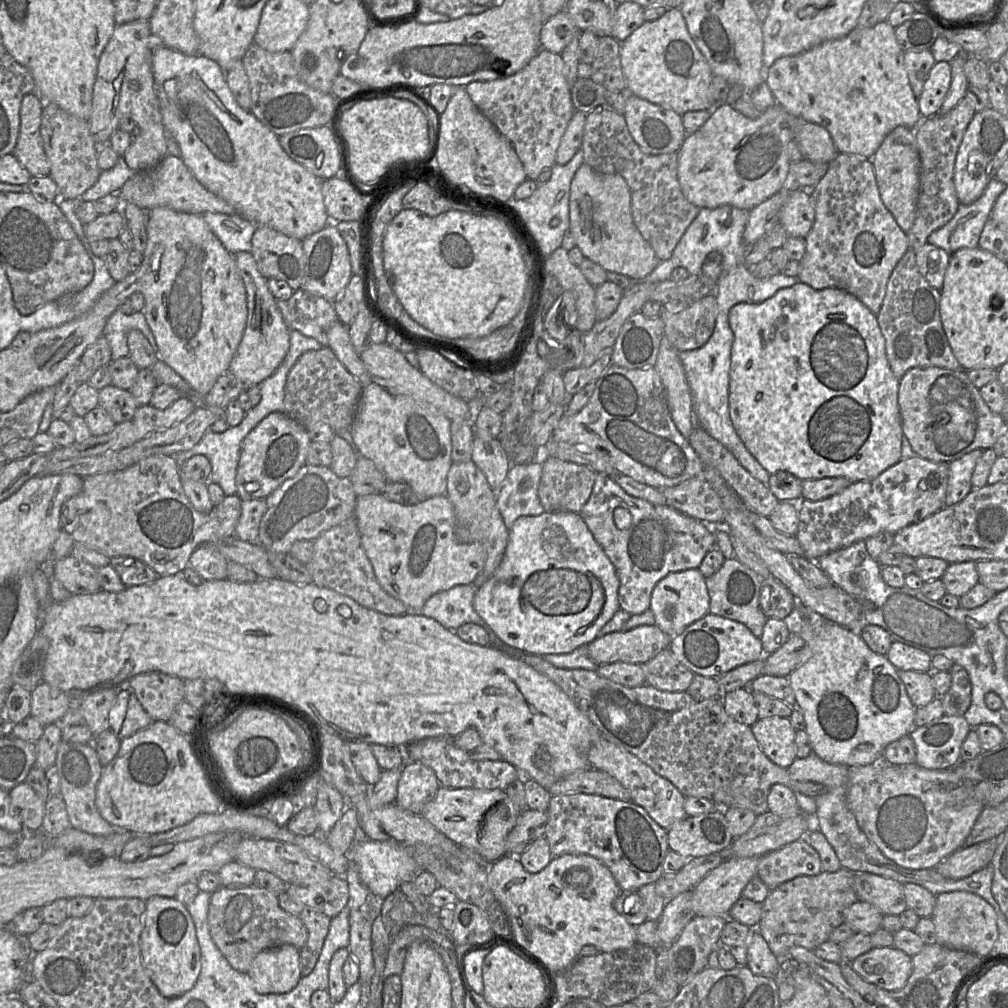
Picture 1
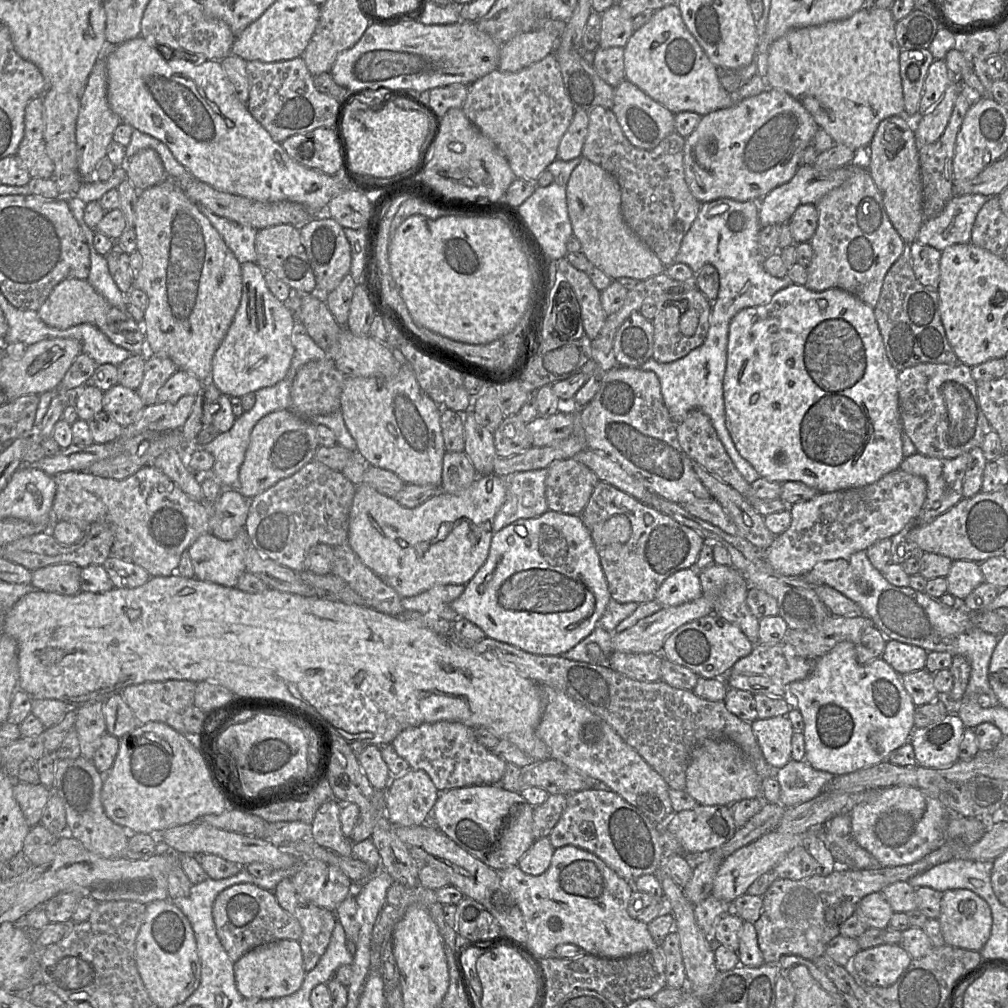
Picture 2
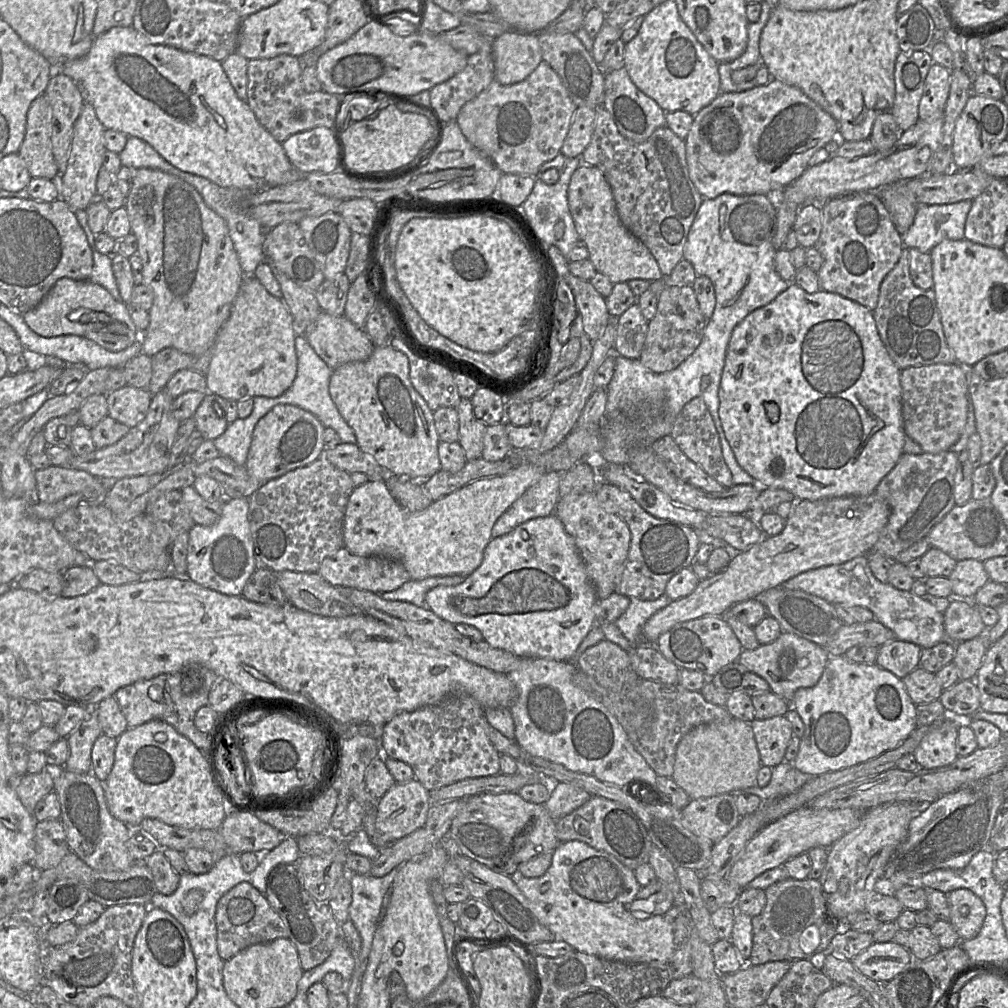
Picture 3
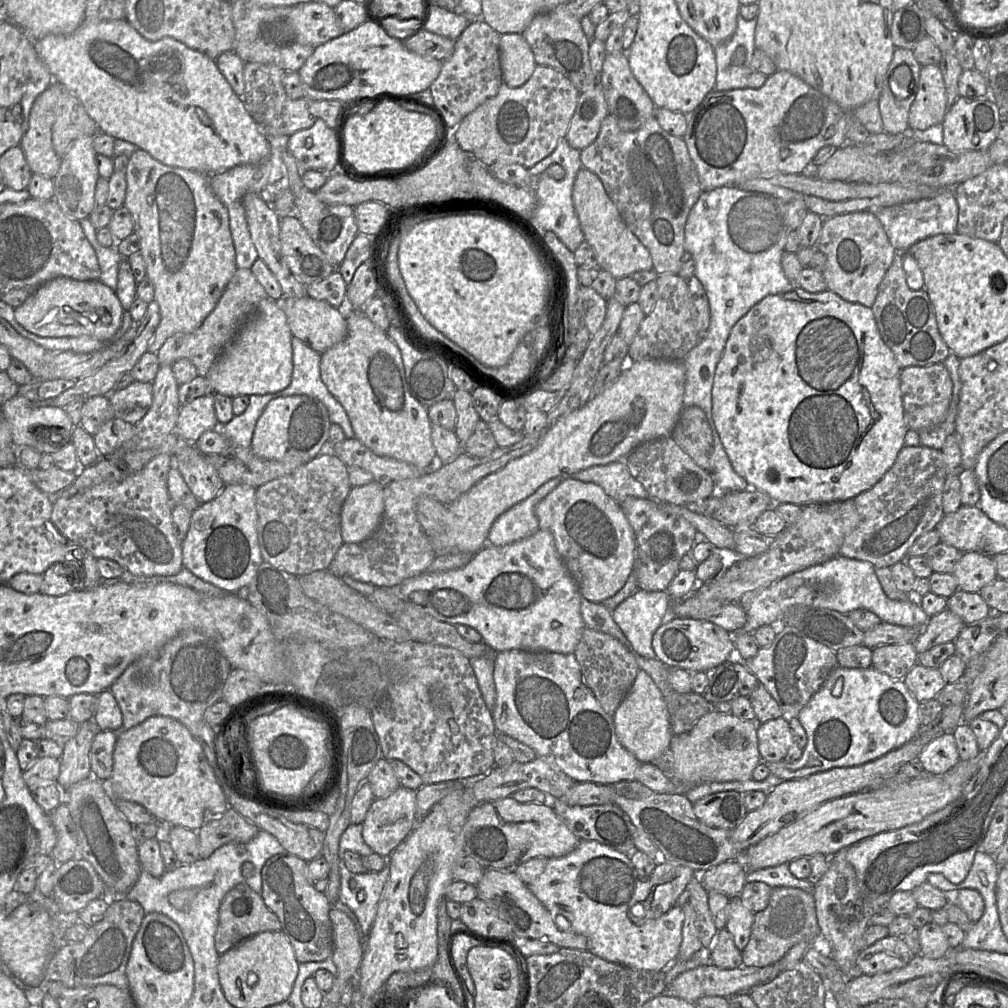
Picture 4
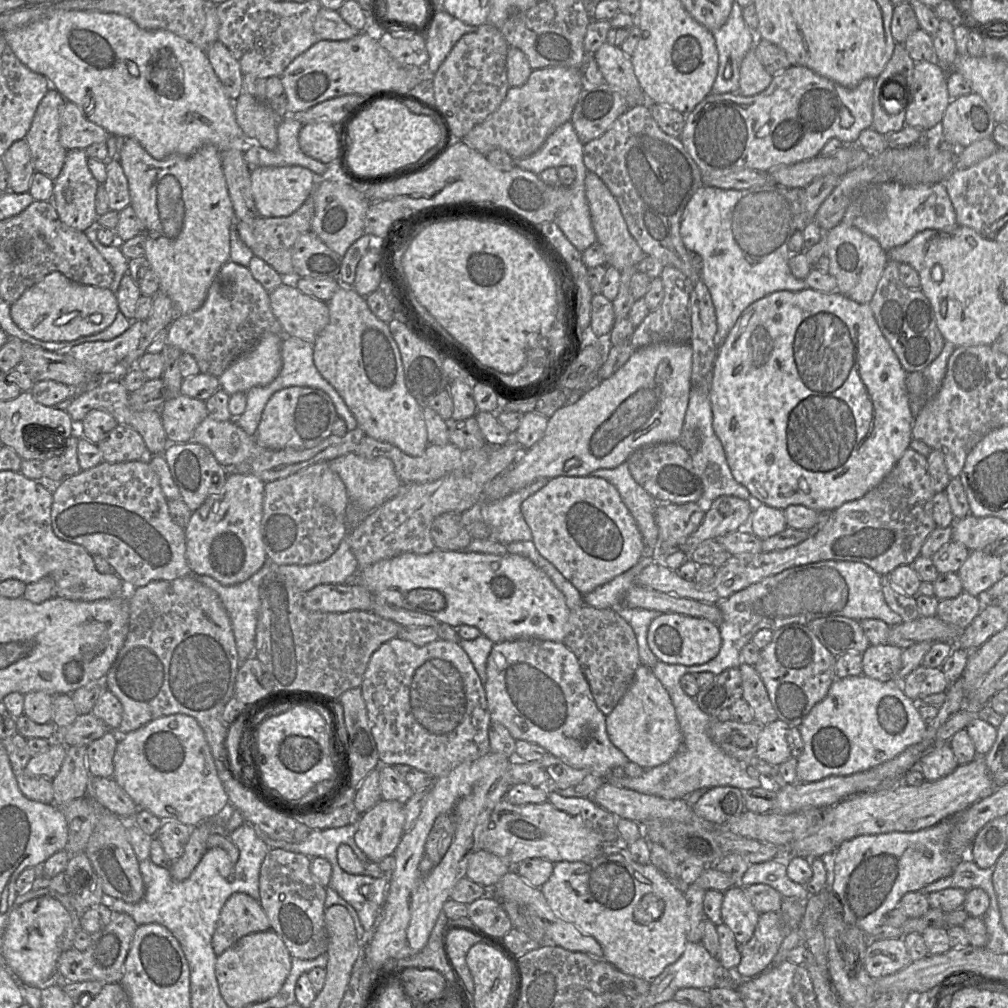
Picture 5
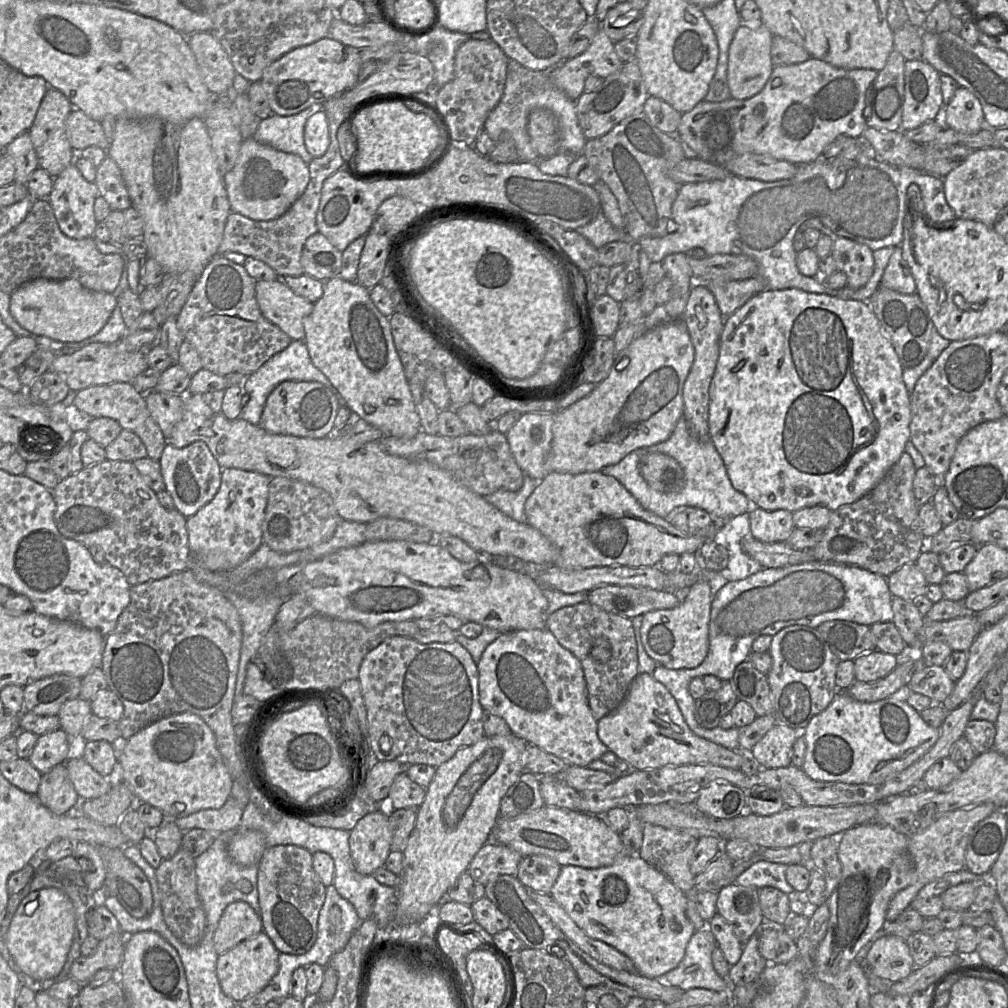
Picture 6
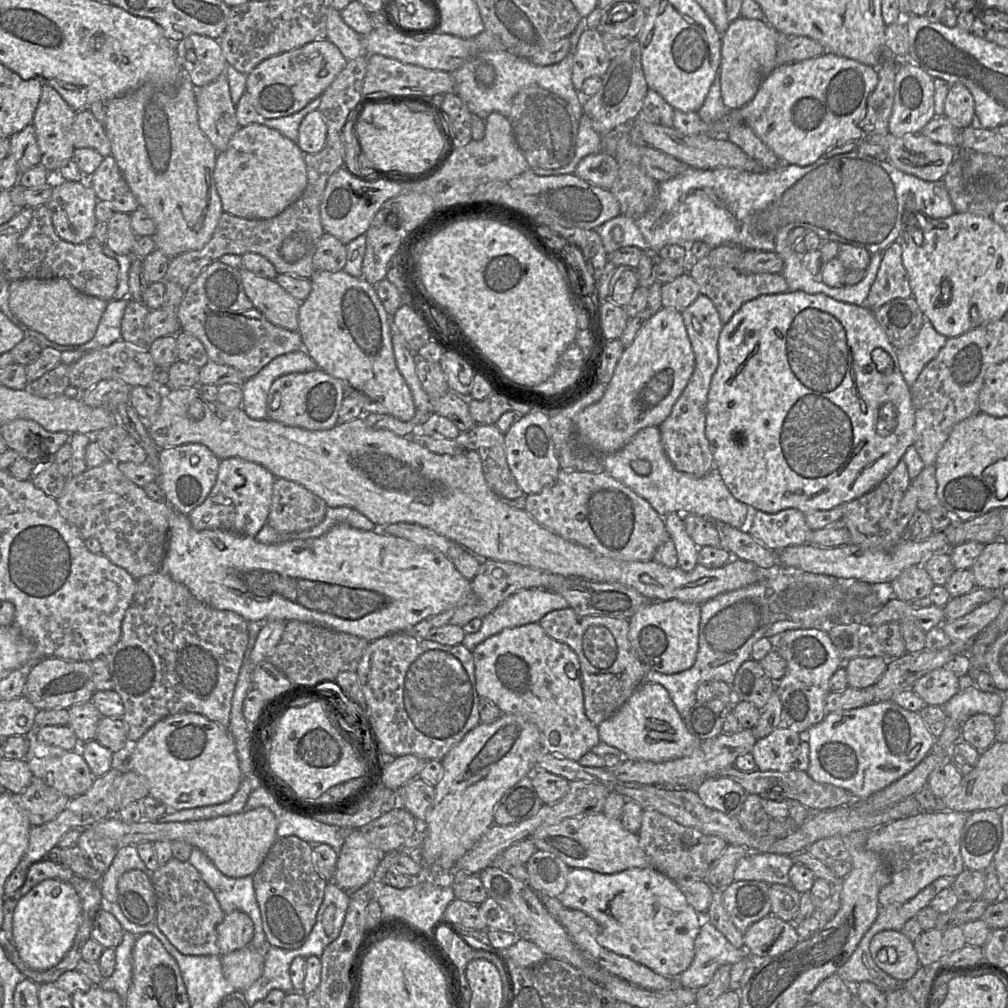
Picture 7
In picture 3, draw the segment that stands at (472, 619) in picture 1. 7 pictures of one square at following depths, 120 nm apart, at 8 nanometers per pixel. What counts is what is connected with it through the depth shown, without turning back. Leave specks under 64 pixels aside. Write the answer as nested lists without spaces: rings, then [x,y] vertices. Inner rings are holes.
[[[434,576],[422,580],[409,580],[399,588],[379,593],[380,596],[389,601],[410,602],[418,607],[426,607],[426,593],[436,586],[455,586],[464,581],[466,576]]]

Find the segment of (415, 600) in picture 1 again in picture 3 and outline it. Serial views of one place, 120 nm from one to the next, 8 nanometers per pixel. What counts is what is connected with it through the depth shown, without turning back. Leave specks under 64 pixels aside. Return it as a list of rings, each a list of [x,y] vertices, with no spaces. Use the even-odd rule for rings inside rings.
[[[521,464],[503,475],[473,481],[417,512],[409,512],[399,504],[385,480],[370,479],[355,487],[349,496],[343,519],[343,547],[357,556],[380,556],[396,560],[408,571],[410,580],[434,576],[468,576],[480,566],[485,548],[492,539],[492,528],[499,517],[546,472],[530,464]]]

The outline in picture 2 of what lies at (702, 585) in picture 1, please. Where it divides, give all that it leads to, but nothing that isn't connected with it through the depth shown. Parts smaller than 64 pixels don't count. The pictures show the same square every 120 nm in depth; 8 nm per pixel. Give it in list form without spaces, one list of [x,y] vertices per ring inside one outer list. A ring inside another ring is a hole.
[[[695,567],[679,570],[660,585],[654,600],[664,606],[677,606],[702,596],[699,572]]]

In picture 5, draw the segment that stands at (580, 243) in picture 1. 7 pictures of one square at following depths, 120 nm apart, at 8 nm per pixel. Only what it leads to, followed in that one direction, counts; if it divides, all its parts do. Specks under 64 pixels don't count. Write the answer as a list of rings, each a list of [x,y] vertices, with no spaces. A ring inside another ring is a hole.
[[[588,171],[585,177],[585,196],[588,202],[591,222],[597,242],[604,250],[607,266],[613,266],[620,272],[628,267],[637,266],[637,264],[644,259],[646,254],[629,233],[627,224],[615,197],[601,178],[591,171]]]

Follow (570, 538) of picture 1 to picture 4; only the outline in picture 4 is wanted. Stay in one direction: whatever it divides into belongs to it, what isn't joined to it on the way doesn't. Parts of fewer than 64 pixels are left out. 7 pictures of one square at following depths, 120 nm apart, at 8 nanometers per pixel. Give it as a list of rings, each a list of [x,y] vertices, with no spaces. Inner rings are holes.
[[[542,529],[508,545],[487,544],[464,567],[444,572],[425,571],[405,579],[398,585],[397,594],[404,602],[422,608],[439,621],[472,627],[480,633],[482,642],[495,652],[524,650],[574,654],[586,628],[580,611],[579,588],[556,550],[553,535]]]

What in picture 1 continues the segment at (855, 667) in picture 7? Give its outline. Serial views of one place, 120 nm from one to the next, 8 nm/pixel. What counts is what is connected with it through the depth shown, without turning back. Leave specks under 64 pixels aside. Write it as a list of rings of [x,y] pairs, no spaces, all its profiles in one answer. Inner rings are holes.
[[[893,641],[885,656],[897,670],[932,672],[932,657],[925,651],[904,643]]]

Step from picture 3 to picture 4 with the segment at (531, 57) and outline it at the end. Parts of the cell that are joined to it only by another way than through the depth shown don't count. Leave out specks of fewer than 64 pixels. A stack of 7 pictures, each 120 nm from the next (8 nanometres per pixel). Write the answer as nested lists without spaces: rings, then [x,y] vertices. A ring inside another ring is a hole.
[[[519,33],[501,35],[499,55],[503,83],[510,88],[526,83],[537,65],[530,45]]]

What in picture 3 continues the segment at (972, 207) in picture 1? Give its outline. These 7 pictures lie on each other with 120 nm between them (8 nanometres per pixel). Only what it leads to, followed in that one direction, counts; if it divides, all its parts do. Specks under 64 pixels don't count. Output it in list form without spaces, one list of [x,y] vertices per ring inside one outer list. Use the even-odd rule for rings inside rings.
[[[973,200],[951,204],[918,205],[913,225],[902,235],[906,248],[930,251],[943,240],[965,238],[965,223]]]

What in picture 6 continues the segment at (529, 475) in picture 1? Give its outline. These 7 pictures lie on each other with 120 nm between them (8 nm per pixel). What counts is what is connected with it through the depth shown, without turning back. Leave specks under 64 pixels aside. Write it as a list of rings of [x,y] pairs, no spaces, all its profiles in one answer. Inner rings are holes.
[[[524,475],[524,482],[519,490],[498,490],[485,498],[506,516],[517,522],[526,523],[527,520],[524,511],[525,502],[538,484],[539,481]]]

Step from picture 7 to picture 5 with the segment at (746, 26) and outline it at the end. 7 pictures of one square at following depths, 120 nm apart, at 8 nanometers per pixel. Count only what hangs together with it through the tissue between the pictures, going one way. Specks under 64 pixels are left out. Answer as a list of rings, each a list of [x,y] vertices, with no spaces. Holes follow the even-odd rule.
[[[752,49],[745,55],[740,65],[738,93],[743,96],[757,95],[770,85],[772,78]]]

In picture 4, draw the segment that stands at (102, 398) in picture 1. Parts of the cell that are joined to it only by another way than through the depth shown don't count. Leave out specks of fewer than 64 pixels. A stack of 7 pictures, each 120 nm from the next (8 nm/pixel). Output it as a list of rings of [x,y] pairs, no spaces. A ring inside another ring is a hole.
[[[134,381],[124,389],[115,389],[109,395],[114,418],[131,424],[138,423],[153,403],[153,384]]]

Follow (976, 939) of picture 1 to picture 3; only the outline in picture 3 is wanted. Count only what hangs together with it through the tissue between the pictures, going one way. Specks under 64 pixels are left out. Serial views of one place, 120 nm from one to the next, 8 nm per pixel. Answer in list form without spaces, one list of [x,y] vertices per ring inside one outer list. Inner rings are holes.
[[[957,889],[947,894],[950,904],[950,924],[960,941],[975,938],[986,917],[986,907],[982,900],[968,889]]]

